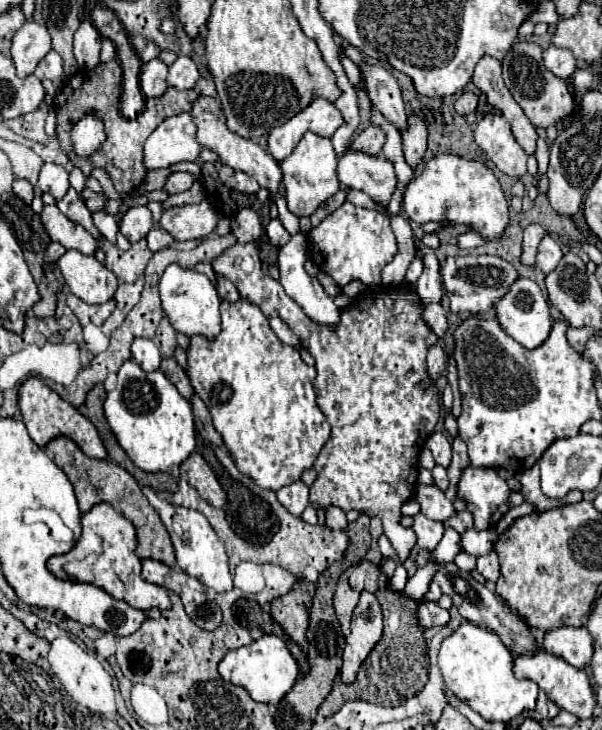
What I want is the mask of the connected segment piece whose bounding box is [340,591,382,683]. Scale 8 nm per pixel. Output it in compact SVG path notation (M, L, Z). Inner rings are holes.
M362 591L352 615L352 631L344 645L344 665L340 677L344 683L354 683L362 661L382 637L382 609L374 593Z

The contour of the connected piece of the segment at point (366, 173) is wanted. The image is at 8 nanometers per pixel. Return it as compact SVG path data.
M352 147L338 157L338 179L350 189L368 193L382 205L388 205L396 187L394 165L386 157L374 157L364 151L354 151Z

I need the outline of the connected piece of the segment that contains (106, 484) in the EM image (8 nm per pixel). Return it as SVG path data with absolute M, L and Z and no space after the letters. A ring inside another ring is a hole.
M56 437L52 439L46 447L44 453L66 473L66 477L70 479L76 499L78 499L78 507L82 513L88 513L96 503L110 503L116 511L120 511L128 521L132 521L132 525L136 527L136 555L140 559L156 559L166 563L168 567L176 565L176 557L174 557L174 547L170 543L170 535L164 527L164 523L160 521L158 513L154 511L154 507L148 503L148 499L144 497L140 485L132 479L132 475L128 475L126 469L122 469L118 463L112 461L100 461L100 459L92 459L88 455L84 455L80 451L80 447L68 439L68 437Z

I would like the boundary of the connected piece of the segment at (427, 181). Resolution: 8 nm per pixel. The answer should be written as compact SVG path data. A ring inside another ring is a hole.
M438 155L428 161L422 173L408 183L402 209L410 221L420 225L428 221L468 223L486 241L500 239L508 227L508 203L494 173L480 161L468 161L456 155Z

